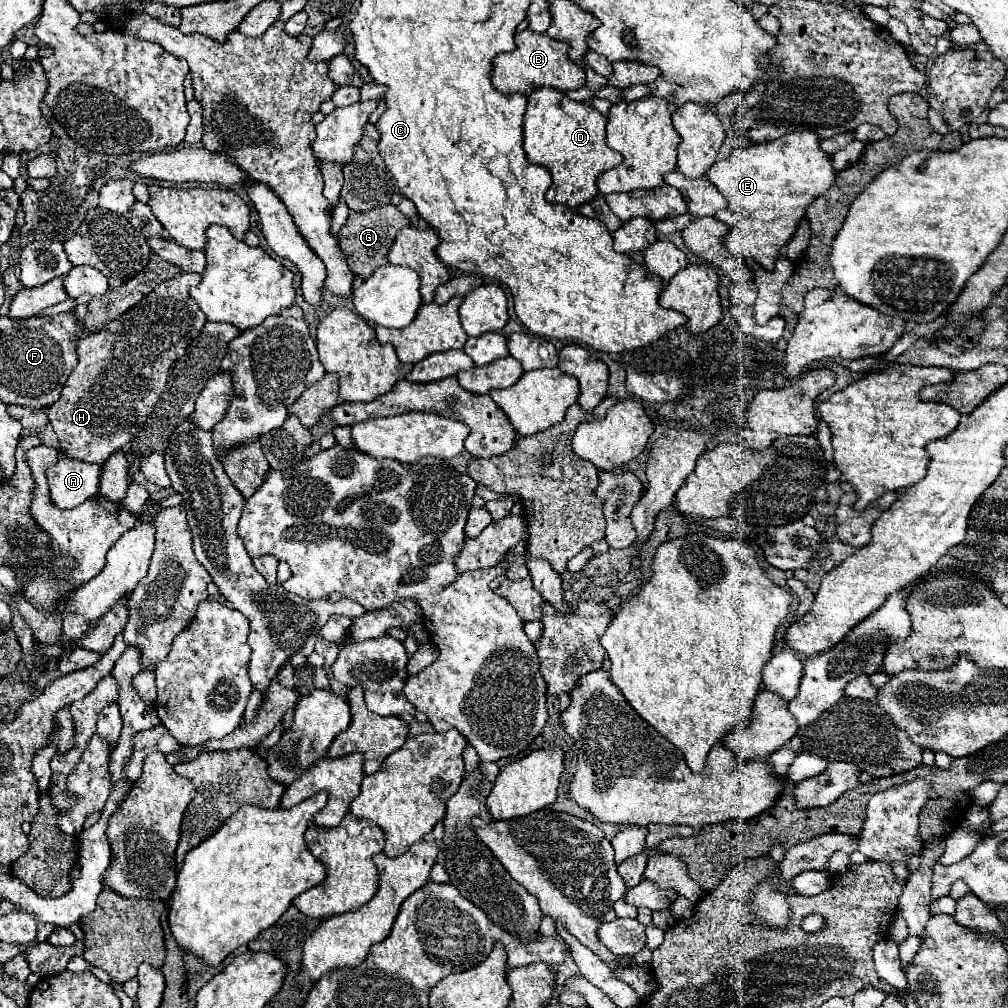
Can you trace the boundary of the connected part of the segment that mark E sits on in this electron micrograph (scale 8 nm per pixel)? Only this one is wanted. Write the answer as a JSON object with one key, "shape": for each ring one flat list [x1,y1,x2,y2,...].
{"shape":[[802,131,784,135,772,143,734,149,730,157,716,161,706,175,728,201,728,207,714,215,730,227,722,245,732,255,754,259,766,271,774,271,774,263,780,257,778,251,794,235,806,207,834,183,836,171,830,155,820,149,818,137,812,131]]}

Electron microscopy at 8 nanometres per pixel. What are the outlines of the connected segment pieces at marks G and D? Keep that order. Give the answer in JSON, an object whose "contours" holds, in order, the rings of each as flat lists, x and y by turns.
{"contours":[[[382,205,382,207,376,207,368,213,358,213,358,211,350,211,344,227,340,229,340,247,346,251,346,257,348,257,348,265,352,269,354,275,358,277,370,277,370,273,376,269,376,267,384,267,388,265,388,251,396,239,396,233,400,229,408,227,408,219,392,205]],[[540,87,528,95,528,109,524,117,524,151,530,163,542,165,552,173,552,187,546,191,548,203,578,207,598,195,598,177,622,163,622,155,606,145,608,119,586,103,566,97,566,93]]]}

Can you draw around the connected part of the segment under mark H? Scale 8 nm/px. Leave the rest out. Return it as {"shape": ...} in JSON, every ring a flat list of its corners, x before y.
{"shape":[[180,273,160,283,144,301,110,321,102,331,80,339,78,365,66,379,60,399,48,407,48,419,68,457,104,463,116,449,126,449,142,429,164,391,170,367,206,323,190,297,190,287,200,279,198,273]]}

